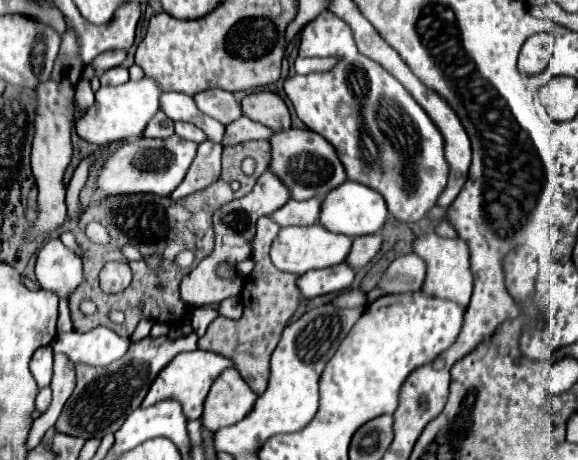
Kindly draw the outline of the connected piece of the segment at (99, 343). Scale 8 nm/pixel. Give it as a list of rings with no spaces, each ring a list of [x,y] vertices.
[[[98,326],[84,334],[76,330],[58,334],[52,348],[56,354],[66,354],[74,364],[108,366],[128,352],[130,340],[106,326]]]

